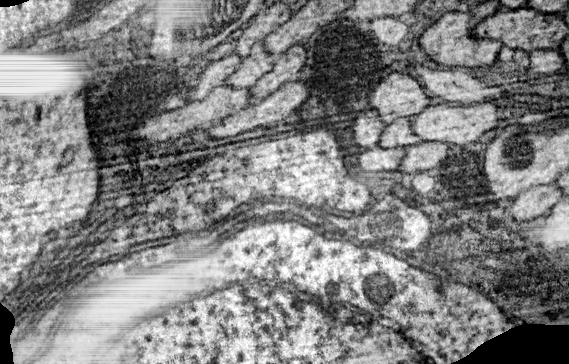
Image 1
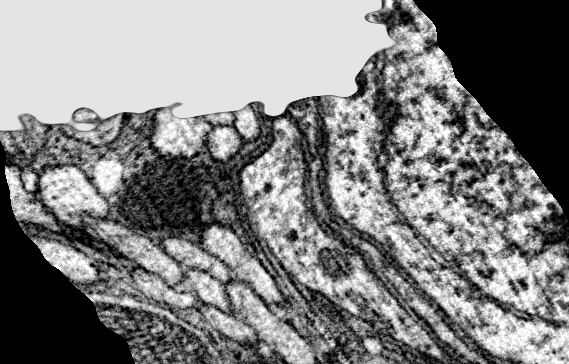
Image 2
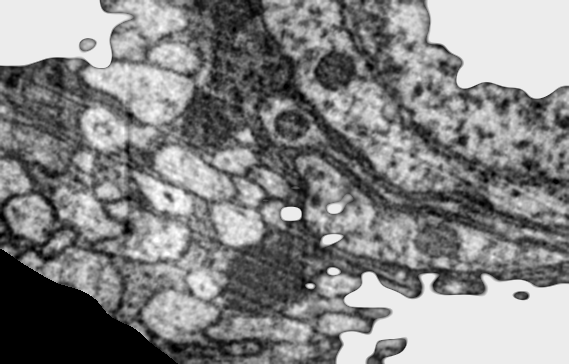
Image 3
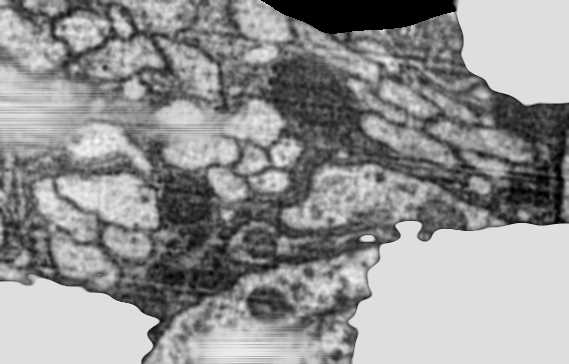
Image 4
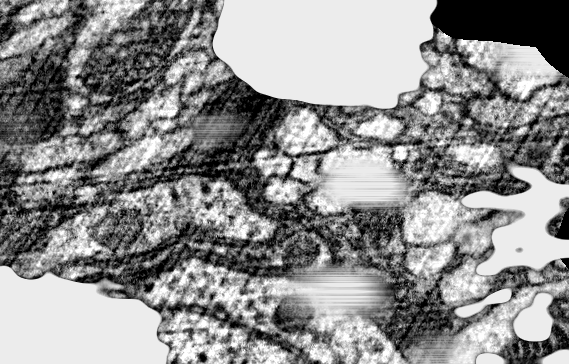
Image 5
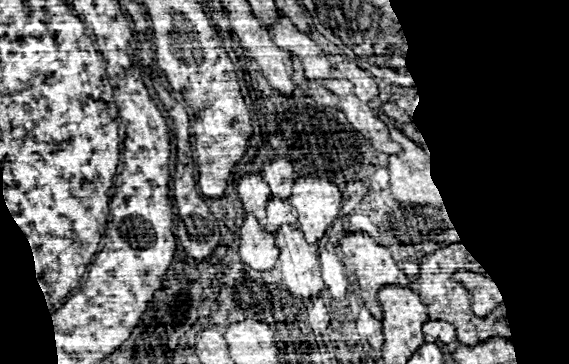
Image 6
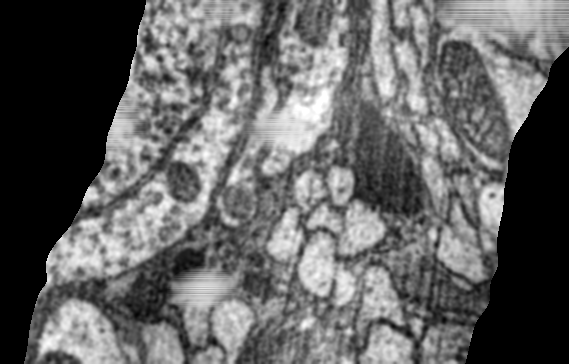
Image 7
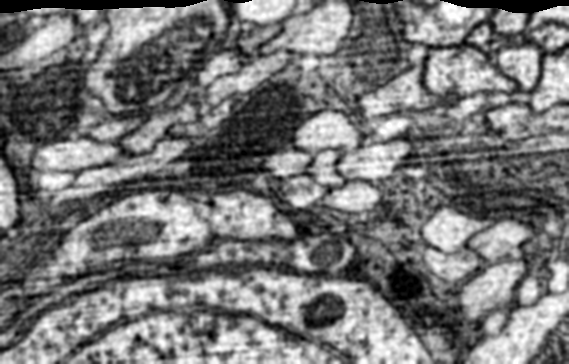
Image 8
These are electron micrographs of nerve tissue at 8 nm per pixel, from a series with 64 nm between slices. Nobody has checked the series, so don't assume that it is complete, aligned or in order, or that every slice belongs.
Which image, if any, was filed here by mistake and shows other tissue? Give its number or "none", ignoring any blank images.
none

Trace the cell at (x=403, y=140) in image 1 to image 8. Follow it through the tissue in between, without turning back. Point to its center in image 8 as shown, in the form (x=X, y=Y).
(x=324, y=171)

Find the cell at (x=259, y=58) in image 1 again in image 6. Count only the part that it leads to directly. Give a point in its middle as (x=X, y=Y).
(x=316, y=67)

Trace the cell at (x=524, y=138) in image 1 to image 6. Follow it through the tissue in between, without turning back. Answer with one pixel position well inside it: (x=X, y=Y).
(x=250, y=344)

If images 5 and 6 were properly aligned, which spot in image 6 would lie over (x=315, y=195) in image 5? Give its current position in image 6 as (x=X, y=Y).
(x=258, y=233)

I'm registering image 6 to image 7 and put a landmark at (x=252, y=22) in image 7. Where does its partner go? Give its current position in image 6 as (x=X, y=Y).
(x=129, y=60)

